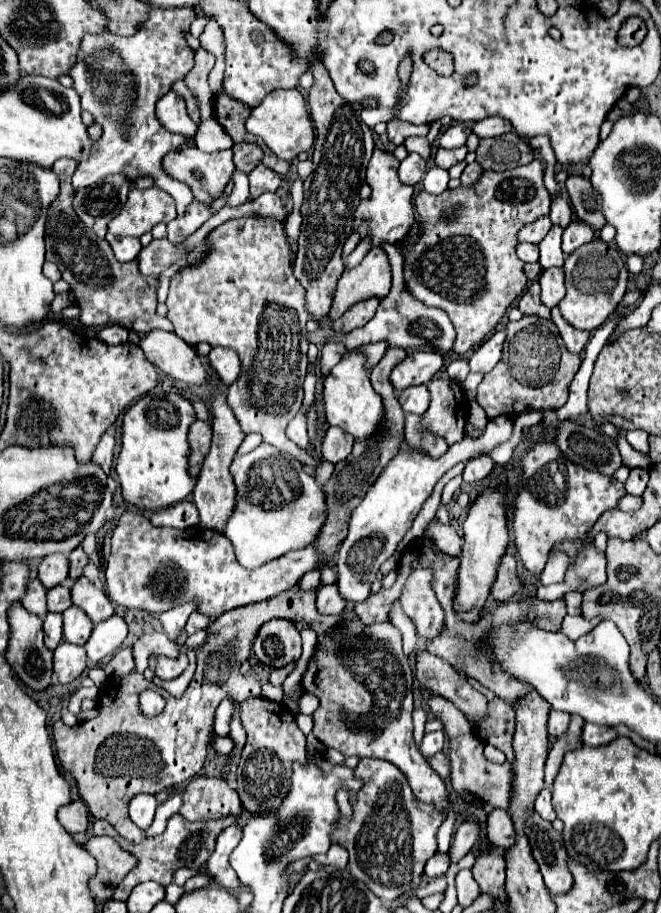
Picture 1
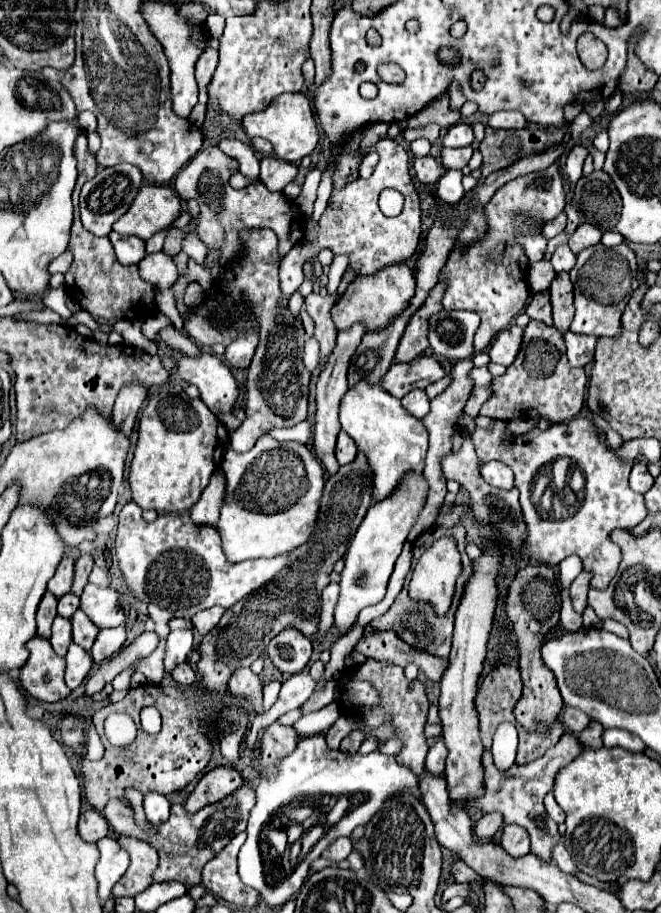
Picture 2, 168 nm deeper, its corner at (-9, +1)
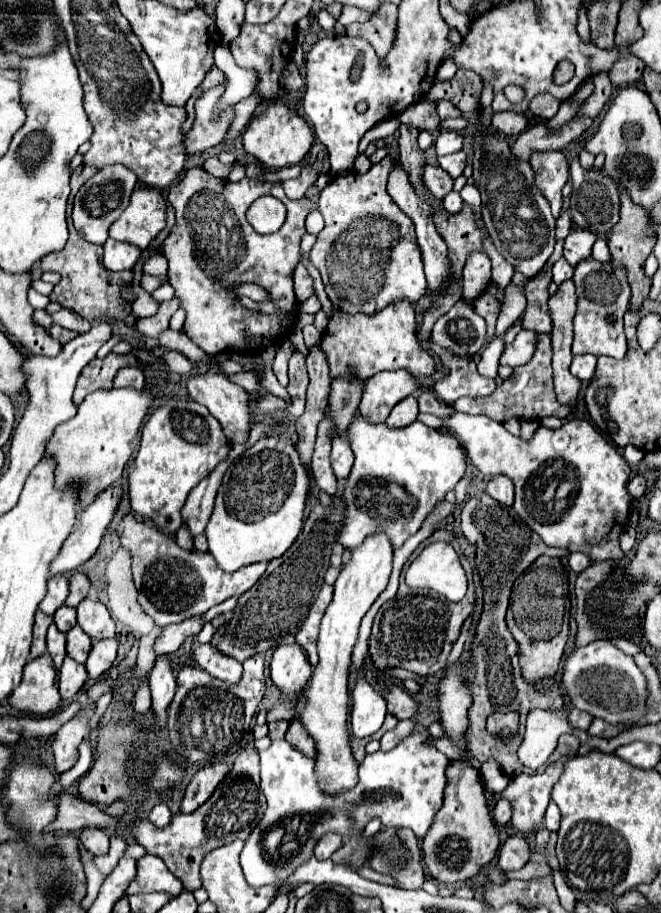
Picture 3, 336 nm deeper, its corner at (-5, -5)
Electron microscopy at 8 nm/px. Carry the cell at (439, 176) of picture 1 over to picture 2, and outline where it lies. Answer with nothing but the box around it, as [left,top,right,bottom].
[438,170,464,204]

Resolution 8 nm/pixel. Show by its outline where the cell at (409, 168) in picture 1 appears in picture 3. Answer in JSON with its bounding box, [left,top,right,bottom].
[424,166,452,200]

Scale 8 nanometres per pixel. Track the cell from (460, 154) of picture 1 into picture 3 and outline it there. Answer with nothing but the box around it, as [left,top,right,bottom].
[438,152,466,178]

